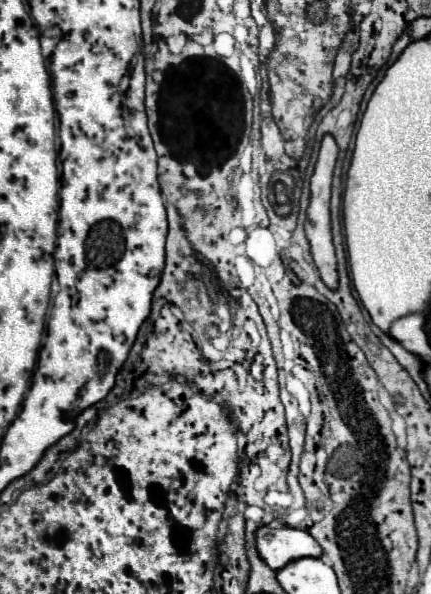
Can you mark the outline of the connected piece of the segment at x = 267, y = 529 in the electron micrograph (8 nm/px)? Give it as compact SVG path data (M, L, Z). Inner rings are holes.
M261 526L255 534L255 546L263 562L279 570L287 562L305 558L305 556L321 556L323 550L315 542L315 538L299 528L271 528L271 526Z

